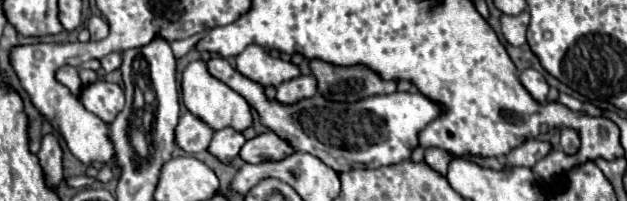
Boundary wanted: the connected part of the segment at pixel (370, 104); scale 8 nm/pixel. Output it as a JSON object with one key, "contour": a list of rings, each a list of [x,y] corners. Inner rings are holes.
{"contour":[[[210,58],[206,66],[214,78],[228,84],[232,90],[242,94],[250,102],[250,106],[256,108],[264,126],[292,144],[296,152],[308,152],[336,172],[352,168],[378,168],[408,160],[416,146],[418,132],[442,112],[440,104],[424,98],[420,92],[394,92],[386,96],[366,98],[354,104],[334,104],[326,102],[320,96],[314,96],[300,100],[298,104],[284,106],[276,100],[266,100],[264,88],[244,78],[228,64],[226,58]]]}

